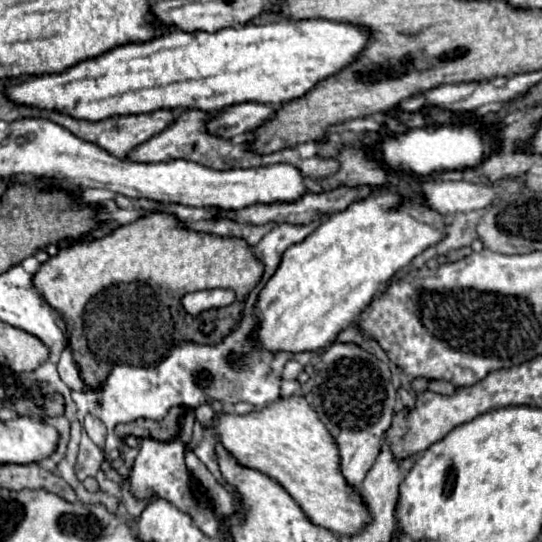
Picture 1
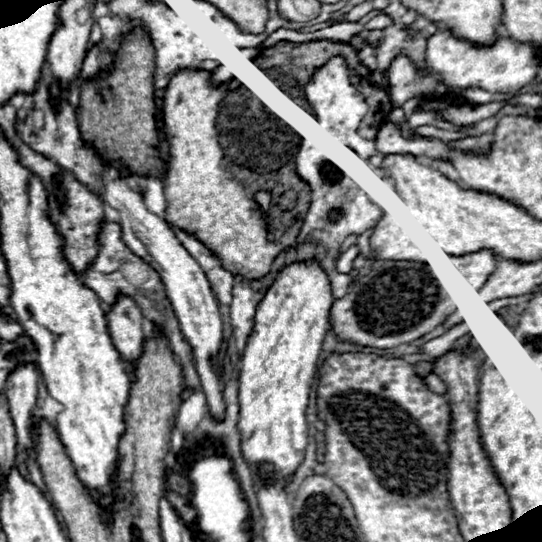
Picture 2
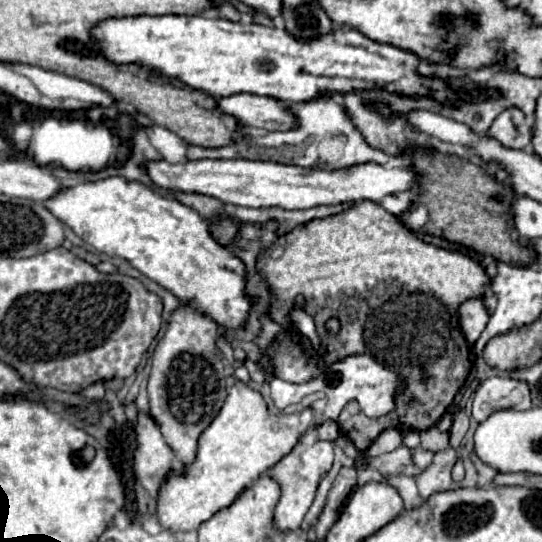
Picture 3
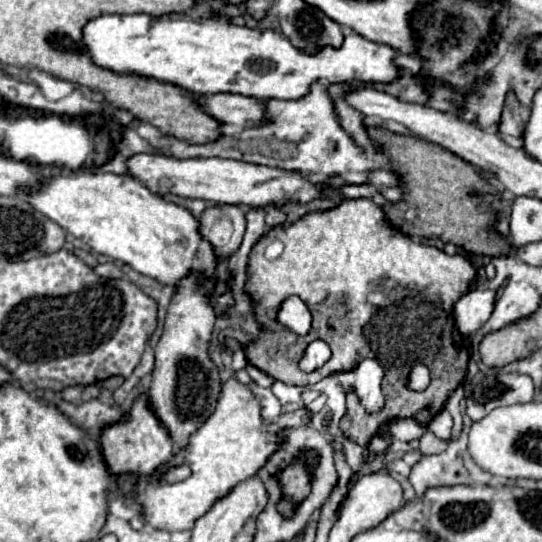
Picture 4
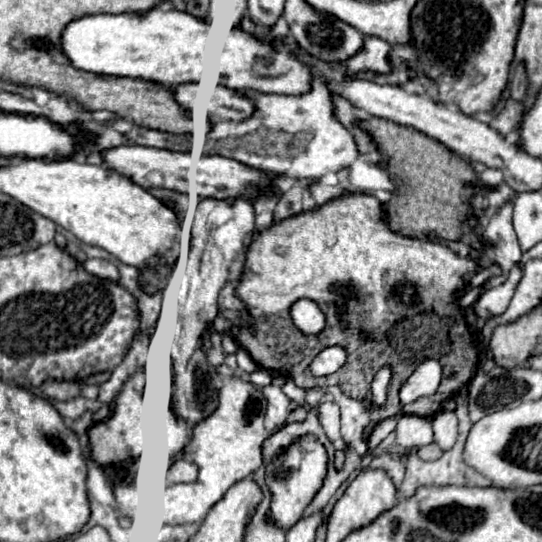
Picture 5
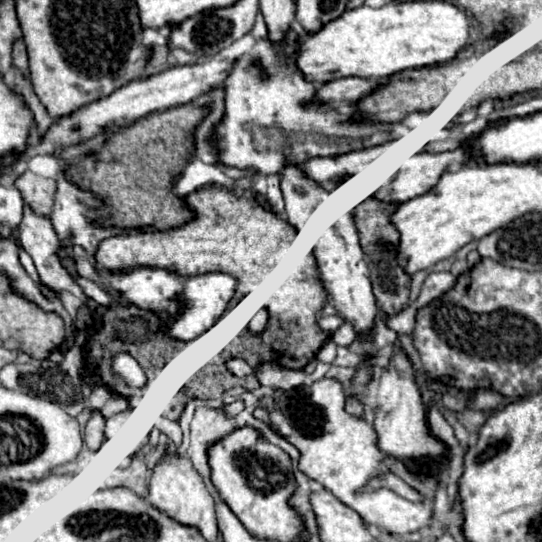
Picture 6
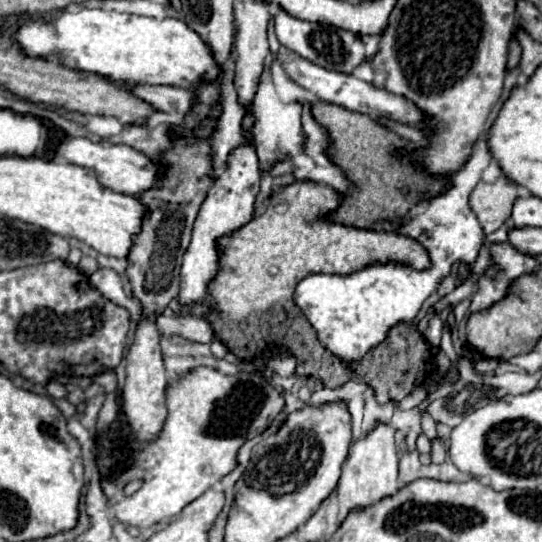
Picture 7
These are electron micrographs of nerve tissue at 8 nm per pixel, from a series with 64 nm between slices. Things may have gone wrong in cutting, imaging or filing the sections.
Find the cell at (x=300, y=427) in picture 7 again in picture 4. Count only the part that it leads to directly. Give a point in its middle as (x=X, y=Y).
(x=295, y=480)

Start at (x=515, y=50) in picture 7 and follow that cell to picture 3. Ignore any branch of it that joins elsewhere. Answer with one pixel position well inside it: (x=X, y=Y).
(x=509, y=128)

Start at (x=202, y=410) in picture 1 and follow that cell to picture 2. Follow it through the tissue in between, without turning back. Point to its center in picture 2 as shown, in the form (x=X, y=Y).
(x=529, y=164)

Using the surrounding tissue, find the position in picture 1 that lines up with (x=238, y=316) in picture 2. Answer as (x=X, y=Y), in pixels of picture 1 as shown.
(x=298, y=226)

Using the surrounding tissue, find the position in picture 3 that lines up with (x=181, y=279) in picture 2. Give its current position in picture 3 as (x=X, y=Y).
(x=305, y=185)

